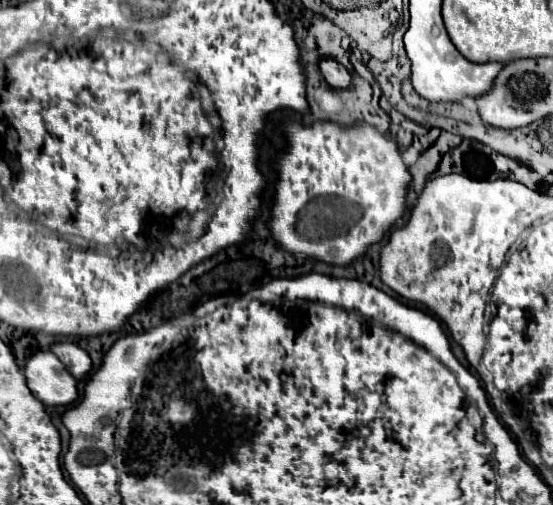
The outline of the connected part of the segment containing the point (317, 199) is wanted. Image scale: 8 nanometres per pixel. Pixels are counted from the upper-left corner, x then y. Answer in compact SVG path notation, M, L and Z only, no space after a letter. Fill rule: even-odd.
M287 121L283 131L287 135L289 147L275 163L279 181L269 229L277 243L287 247L289 253L315 257L331 265L347 265L357 255L365 253L371 243L381 241L383 233L395 223L397 217L401 217L405 209L405 193L411 177L399 155L397 143L389 141L367 123L357 123L355 127L345 129L329 121L309 127Z

